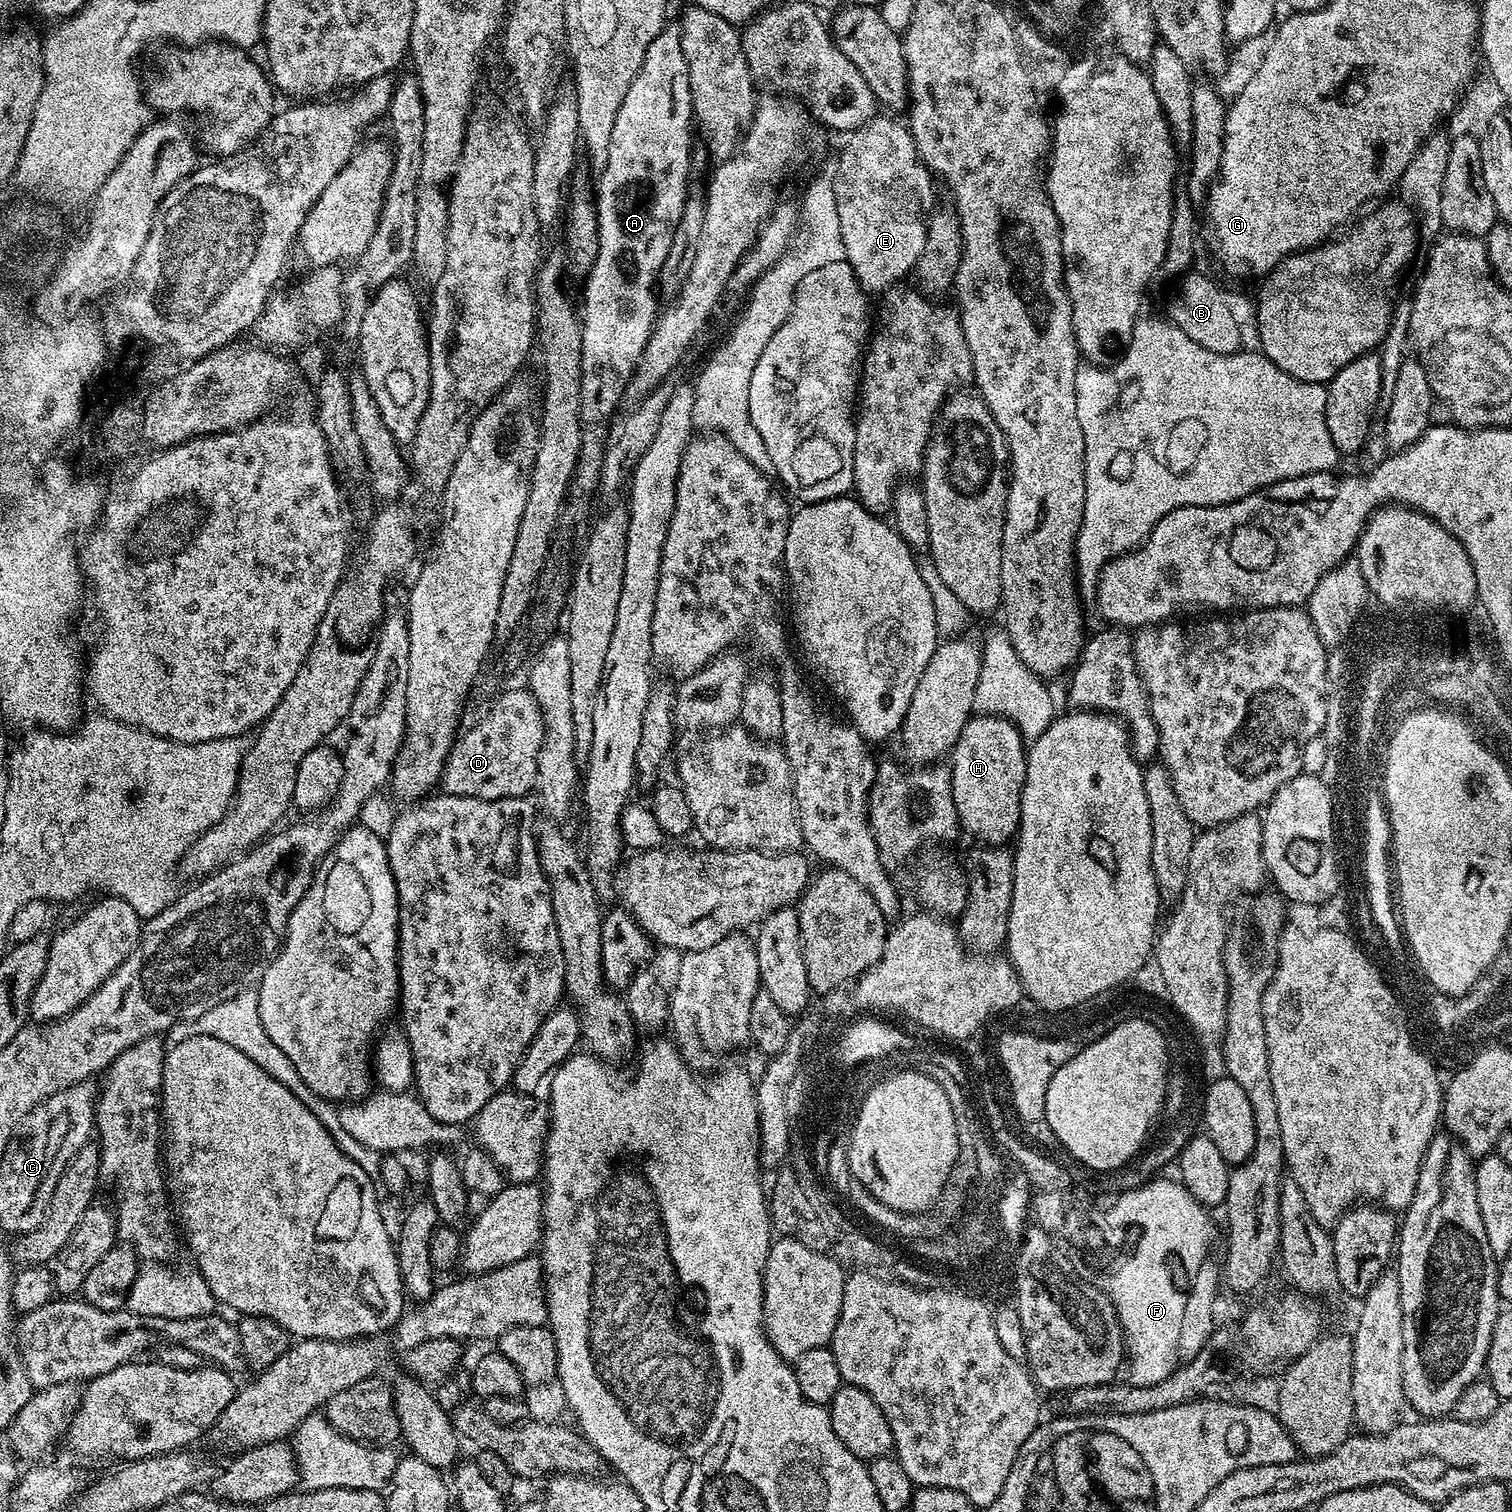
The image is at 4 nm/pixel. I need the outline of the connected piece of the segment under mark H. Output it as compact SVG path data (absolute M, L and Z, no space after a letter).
M973 715L966 722L958 742L950 753L952 770L952 793L954 806L958 810L960 828L970 835L977 836L984 846L1004 846L1008 839L1015 837L1020 830L1020 807L1022 790L1026 782L1026 741L1012 721L1004 716Z

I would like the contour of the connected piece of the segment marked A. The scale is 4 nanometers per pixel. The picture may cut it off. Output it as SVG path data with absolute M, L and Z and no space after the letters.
M665 26L647 47L642 66L618 107L606 168L594 184L598 258L594 258L594 266L582 284L581 425L600 424L611 418L652 333L658 315L654 291L658 273L689 191L688 130L693 126L680 29Z

